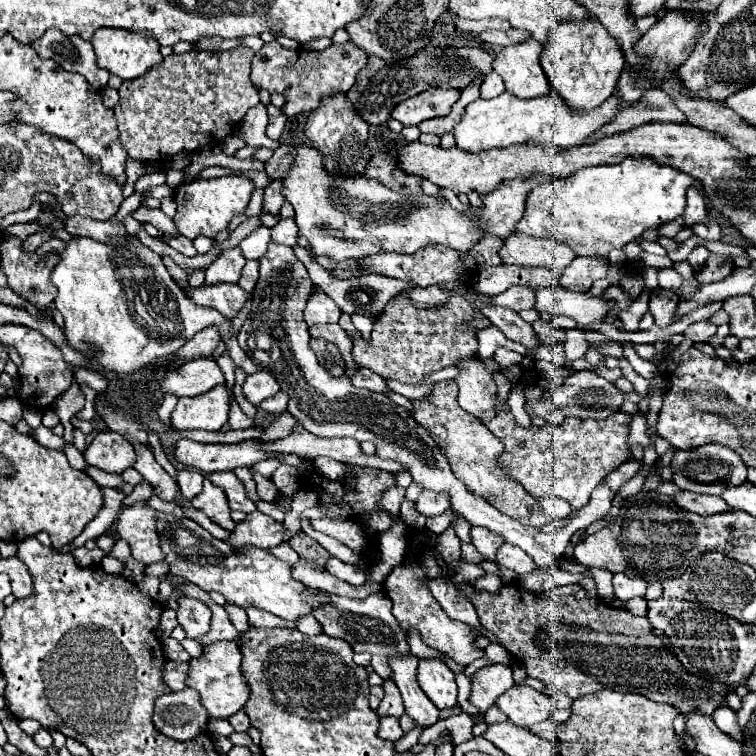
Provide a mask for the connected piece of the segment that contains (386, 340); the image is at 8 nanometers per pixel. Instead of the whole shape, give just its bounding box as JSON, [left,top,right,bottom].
[352,295,482,385]

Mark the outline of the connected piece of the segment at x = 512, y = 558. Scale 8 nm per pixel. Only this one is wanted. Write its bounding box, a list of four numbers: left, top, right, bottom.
[496,543,536,575]

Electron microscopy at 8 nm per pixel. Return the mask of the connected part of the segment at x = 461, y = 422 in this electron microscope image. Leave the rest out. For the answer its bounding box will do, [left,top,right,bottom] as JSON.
[408,381,546,527]

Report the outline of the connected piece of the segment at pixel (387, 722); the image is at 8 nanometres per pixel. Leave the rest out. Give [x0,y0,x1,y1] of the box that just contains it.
[378,717,404,741]

